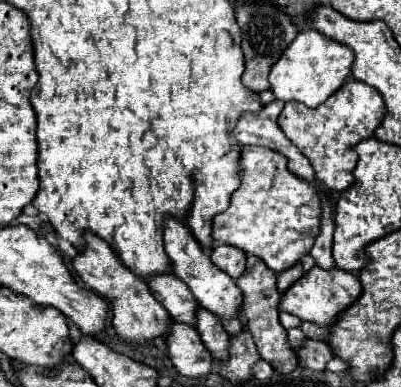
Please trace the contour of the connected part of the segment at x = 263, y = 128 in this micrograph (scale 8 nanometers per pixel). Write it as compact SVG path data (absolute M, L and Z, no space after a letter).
M273 101L269 105L263 107L263 111L257 117L241 117L241 121L237 123L235 129L235 139L241 145L263 145L269 149L275 149L279 153L283 153L289 159L289 171L303 177L305 181L315 183L315 173L313 167L309 165L309 161L301 155L301 151L285 137L285 133L281 131L277 117L283 111L281 101Z

